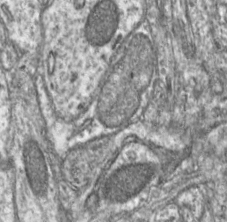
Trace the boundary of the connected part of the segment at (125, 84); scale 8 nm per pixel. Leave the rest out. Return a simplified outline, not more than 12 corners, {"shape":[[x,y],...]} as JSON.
{"shape":[[144,19],[123,40],[91,103],[59,117],[33,77],[45,137],[63,160],[141,120],[157,80]]}

